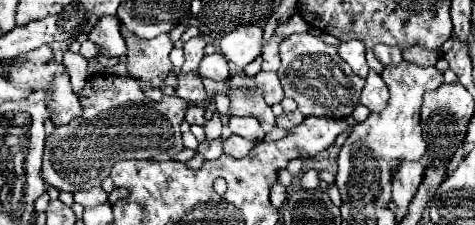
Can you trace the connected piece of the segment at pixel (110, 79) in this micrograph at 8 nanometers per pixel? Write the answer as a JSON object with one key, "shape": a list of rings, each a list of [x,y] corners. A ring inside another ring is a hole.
{"shape":[[[98,74],[86,82],[86,86],[80,92],[80,104],[82,114],[76,118],[76,122],[70,122],[68,126],[58,126],[52,136],[46,138],[46,152],[42,162],[42,178],[46,184],[58,188],[58,190],[90,190],[102,184],[102,180],[108,178],[110,168],[120,162],[122,158],[156,158],[160,154],[176,154],[182,148],[178,138],[174,136],[174,142],[170,146],[170,118],[174,118],[172,106],[176,106],[176,96],[164,96],[160,102],[152,102],[144,98],[138,84],[128,76],[110,76],[110,74]]]}

